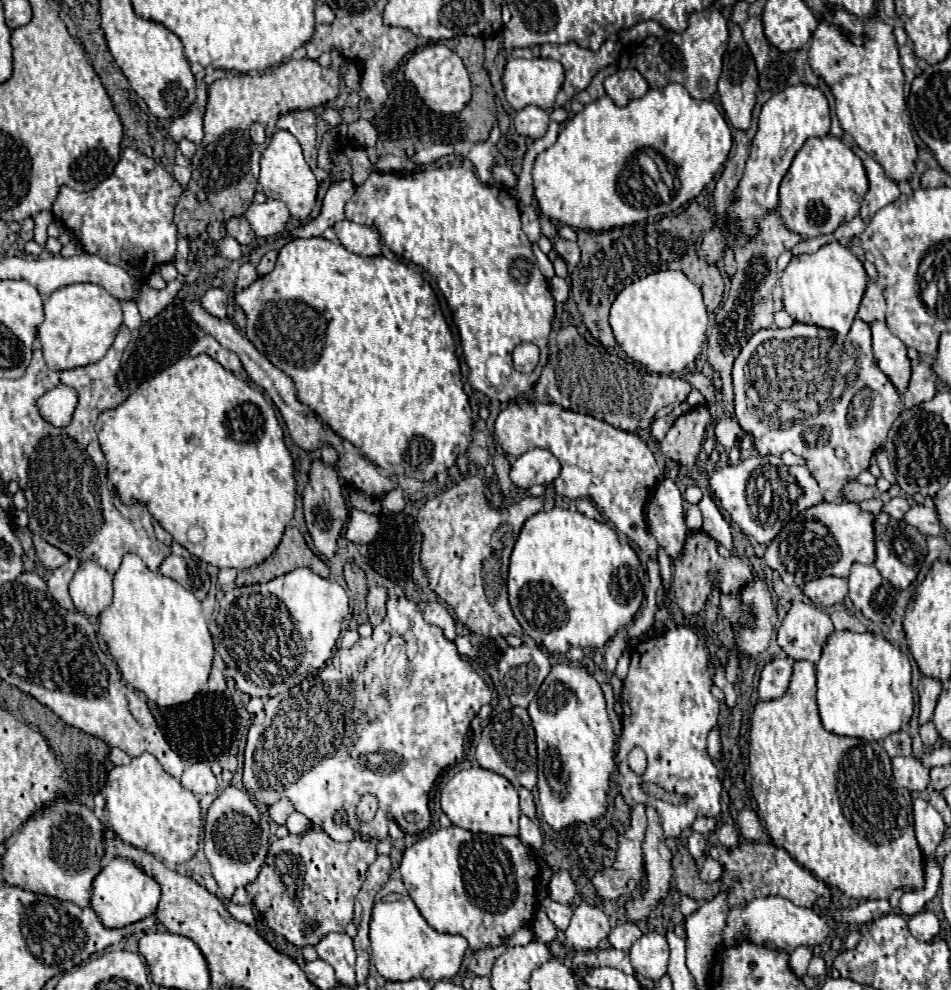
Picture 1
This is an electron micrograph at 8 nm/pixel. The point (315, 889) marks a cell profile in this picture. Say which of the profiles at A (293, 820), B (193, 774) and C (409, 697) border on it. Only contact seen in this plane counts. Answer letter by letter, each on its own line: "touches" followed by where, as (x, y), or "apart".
A: touches (301, 833)
B: apart
C: touches (336, 840)

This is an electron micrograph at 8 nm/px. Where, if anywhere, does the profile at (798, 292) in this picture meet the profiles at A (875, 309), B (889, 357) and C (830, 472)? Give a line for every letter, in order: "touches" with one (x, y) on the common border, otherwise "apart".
A: touches (862, 296)
B: apart
C: touches (827, 328)

